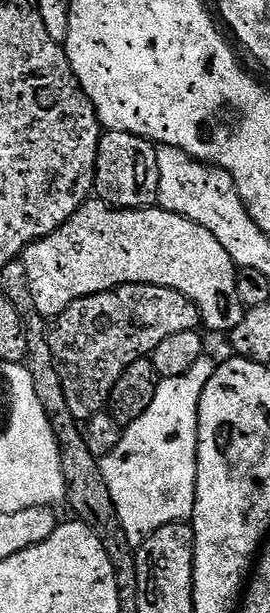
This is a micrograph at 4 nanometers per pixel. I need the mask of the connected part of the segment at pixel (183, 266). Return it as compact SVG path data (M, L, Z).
M87 200L63 226L56 228L56 232L32 243L20 260L24 264L24 272L28 272L29 305L34 305L35 312L43 314L47 320L57 318L84 296L128 284L156 284L160 288L180 292L198 309L201 325L222 336L229 335L236 324L240 324L244 313L238 295L239 267L234 265L232 256L228 256L224 244L220 244L208 228L161 208L120 210L101 200Z

